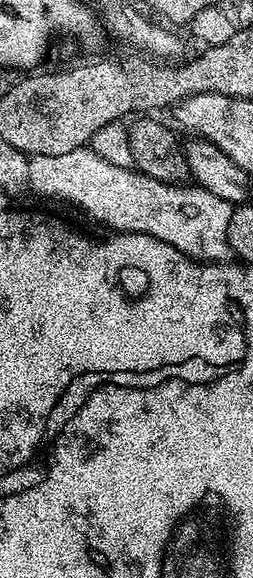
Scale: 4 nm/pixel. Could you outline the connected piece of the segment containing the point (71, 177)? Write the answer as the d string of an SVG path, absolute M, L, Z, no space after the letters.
M91 147L75 149L66 155L29 156L28 183L31 192L53 197L56 201L73 201L74 204L81 205L94 220L109 225L109 230L117 233L145 233L162 243L170 243L170 247L204 263L224 263L233 256L228 242L228 224L234 205L195 183L189 184L189 189L184 189L186 187L179 184L160 182L150 175L137 172L135 168L124 168L108 162Z

